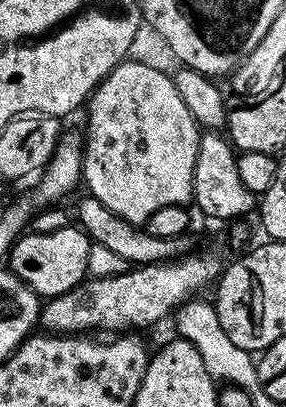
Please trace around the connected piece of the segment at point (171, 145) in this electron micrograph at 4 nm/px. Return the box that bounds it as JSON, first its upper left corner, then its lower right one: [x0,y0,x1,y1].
[82,59,201,219]

